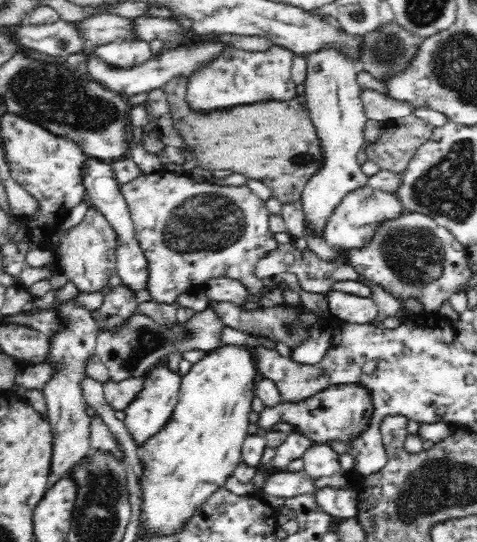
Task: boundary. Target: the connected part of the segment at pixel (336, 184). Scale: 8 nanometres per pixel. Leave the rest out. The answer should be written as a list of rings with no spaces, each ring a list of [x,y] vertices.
[[[321,50],[306,54],[307,98],[310,118],[316,127],[318,138],[324,151],[323,167],[305,184],[300,202],[306,214],[306,223],[313,223],[317,234],[322,234],[327,217],[349,193],[368,185],[369,176],[363,174],[357,162],[357,153],[363,146],[364,129],[367,119],[361,101],[363,89],[358,83],[358,64],[345,58],[339,50]]]

